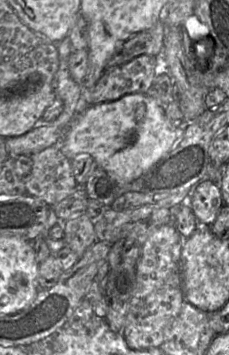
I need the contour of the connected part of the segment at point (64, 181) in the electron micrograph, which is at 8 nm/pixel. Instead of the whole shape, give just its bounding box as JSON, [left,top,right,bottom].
[23,145,77,206]

